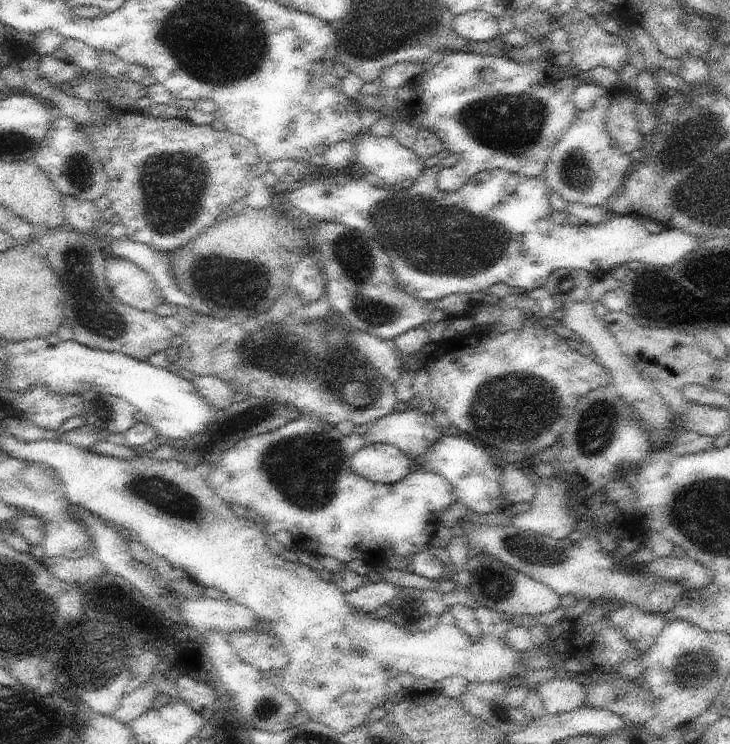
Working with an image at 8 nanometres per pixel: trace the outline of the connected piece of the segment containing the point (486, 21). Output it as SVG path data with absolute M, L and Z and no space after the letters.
M471 11L455 18L453 23L456 34L470 42L489 41L500 34L501 23L485 11Z

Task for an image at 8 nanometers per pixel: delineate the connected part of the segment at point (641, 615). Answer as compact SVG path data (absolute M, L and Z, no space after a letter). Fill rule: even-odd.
M633 605L612 607L609 620L640 653L647 653L667 624L662 613L651 614Z

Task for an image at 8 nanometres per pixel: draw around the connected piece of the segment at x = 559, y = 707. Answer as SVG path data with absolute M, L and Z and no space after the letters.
M576 676L541 682L541 685L535 689L546 713L554 715L585 707L588 697L587 680Z

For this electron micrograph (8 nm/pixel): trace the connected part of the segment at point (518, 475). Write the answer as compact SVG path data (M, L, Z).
M514 463L503 466L500 488L506 500L516 504L516 502L530 502L538 487L532 483L529 473Z

